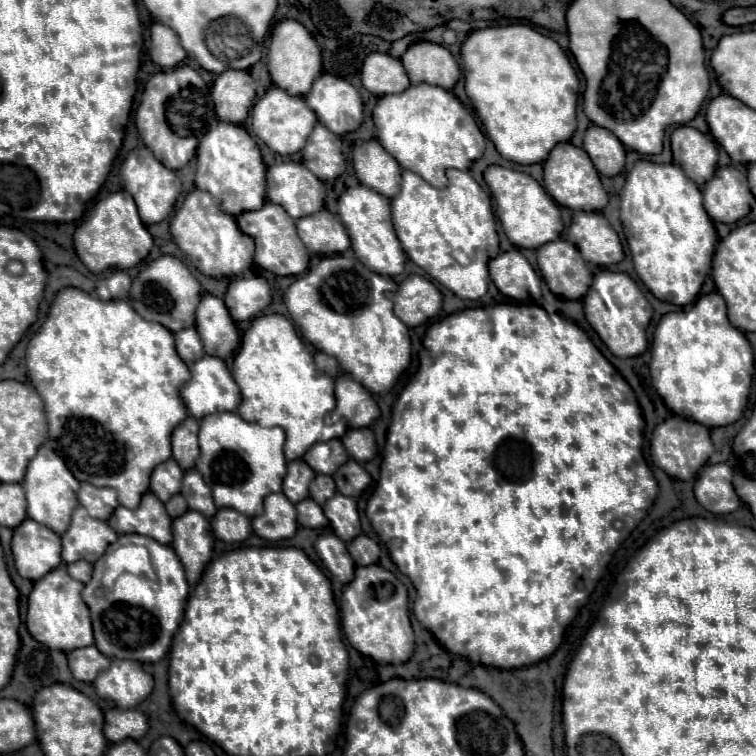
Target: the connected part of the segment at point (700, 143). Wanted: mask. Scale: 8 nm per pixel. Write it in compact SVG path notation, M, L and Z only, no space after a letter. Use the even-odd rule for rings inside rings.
M680 125L670 135L674 163L684 169L688 179L696 185L704 185L714 177L718 151L716 143L694 127Z

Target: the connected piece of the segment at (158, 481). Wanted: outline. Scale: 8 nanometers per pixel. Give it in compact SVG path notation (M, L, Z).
M168 459L152 471L150 491L154 491L154 495L158 495L162 503L166 503L172 495L180 493L182 477L184 477L184 471L178 467L178 463L174 459Z

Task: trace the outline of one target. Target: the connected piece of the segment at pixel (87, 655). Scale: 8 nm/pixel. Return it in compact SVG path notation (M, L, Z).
M96 645L74 649L68 653L68 663L72 669L72 675L80 681L92 683L100 671L104 671L110 665L110 659L98 651Z

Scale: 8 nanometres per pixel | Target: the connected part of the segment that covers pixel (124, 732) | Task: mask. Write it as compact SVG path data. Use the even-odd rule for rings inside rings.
M110 709L104 713L104 735L108 741L140 739L148 729L146 717L136 709Z

